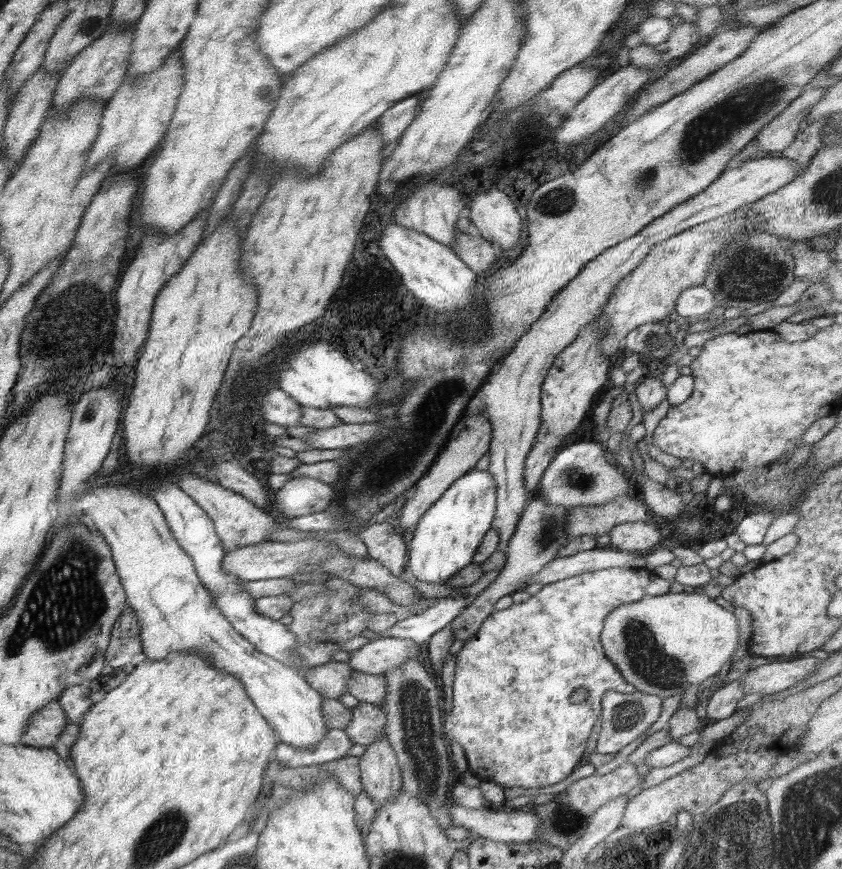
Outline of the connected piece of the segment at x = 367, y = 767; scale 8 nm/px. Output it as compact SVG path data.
M387 735L371 742L358 761L363 791L378 807L402 790L401 768Z

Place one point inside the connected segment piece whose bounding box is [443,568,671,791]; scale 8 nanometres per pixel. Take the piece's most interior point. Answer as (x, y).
(521, 667)

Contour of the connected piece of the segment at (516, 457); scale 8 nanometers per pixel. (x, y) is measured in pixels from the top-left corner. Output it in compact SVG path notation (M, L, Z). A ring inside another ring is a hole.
M783 157L760 158L745 162L738 168L726 168L708 188L702 190L668 210L659 219L648 223L639 234L604 250L596 258L584 265L584 268L550 301L544 314L523 334L517 345L501 362L500 369L492 373L481 386L486 395L486 414L492 425L489 445L490 466L488 473L496 483L496 514L491 528L498 531L500 540L498 550L507 545L512 538L520 515L528 505L533 494L528 492L524 483L524 462L526 456L535 447L535 439L540 431L541 421L541 386L554 359L579 334L586 330L587 324L594 321L610 300L614 289L627 274L630 274L649 253L653 246L665 239L678 235L702 222L720 218L751 204L782 188L806 166L799 166L795 160Z

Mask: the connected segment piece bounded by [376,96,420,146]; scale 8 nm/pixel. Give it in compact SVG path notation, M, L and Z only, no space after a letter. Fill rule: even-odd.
M417 96L400 100L393 104L376 122L376 128L382 135L385 146L395 141L410 126L418 112Z

